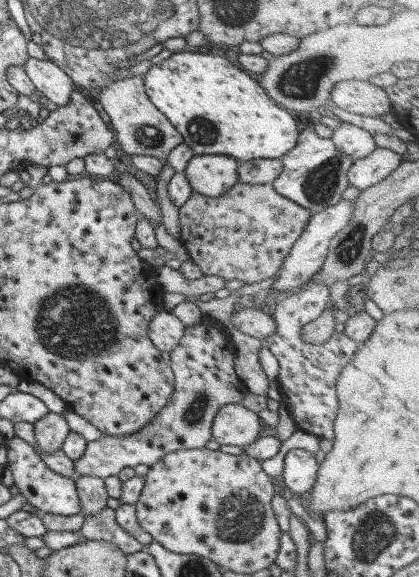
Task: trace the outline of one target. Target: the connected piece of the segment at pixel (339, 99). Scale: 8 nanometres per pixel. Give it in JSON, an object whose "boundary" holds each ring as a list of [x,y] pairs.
{"boundary":[[[363,79],[337,81],[331,86],[330,103],[343,111],[382,118],[389,116],[391,107],[385,91]]]}

